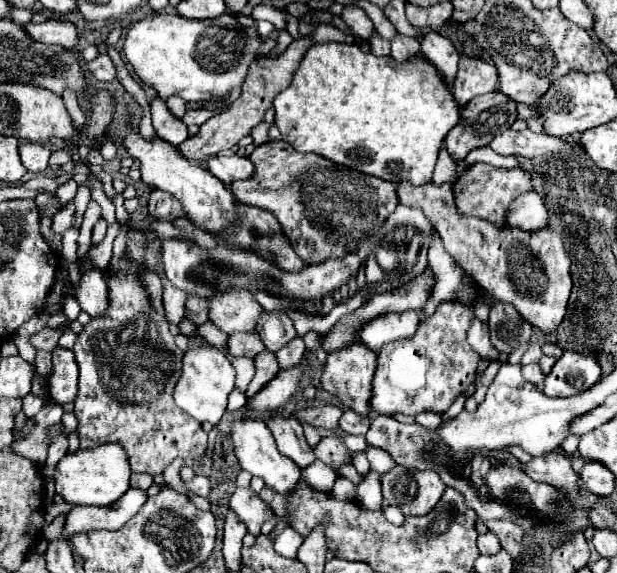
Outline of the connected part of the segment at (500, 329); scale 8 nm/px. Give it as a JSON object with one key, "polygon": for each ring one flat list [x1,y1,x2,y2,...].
{"polygon":[[495,301,491,311,489,311,489,335,491,335,491,343,499,353,511,353,515,347,527,343,531,339,531,331,533,327,523,321,519,317,519,313,503,303,503,301]]}

